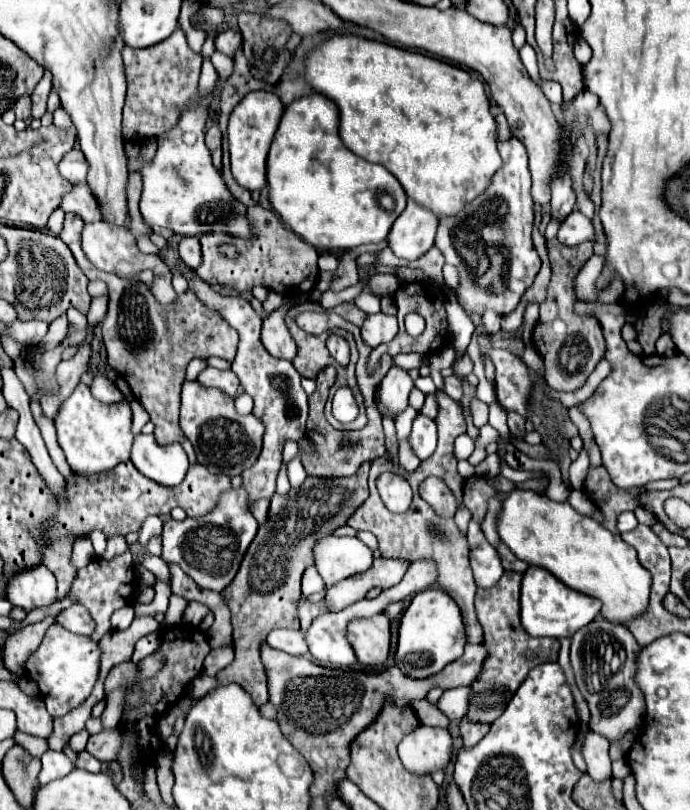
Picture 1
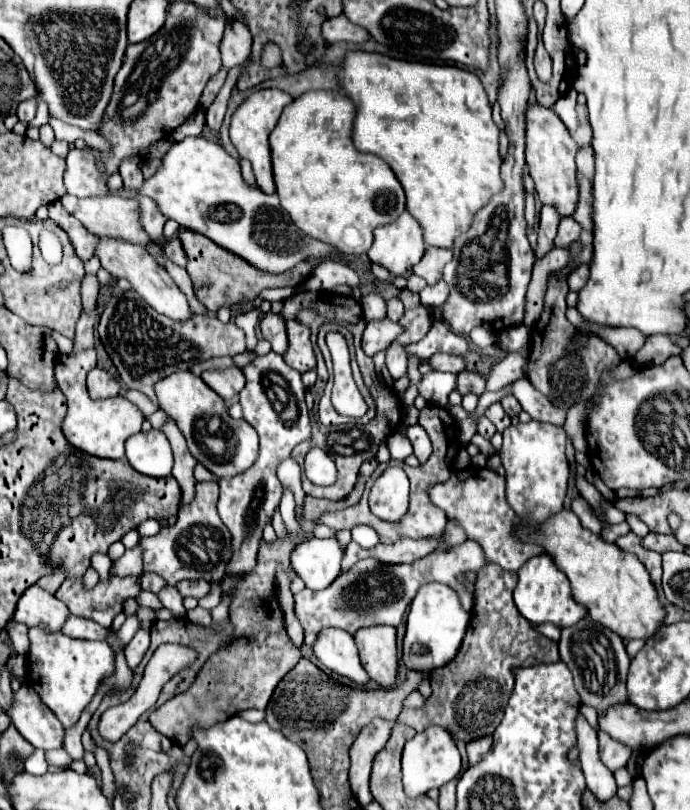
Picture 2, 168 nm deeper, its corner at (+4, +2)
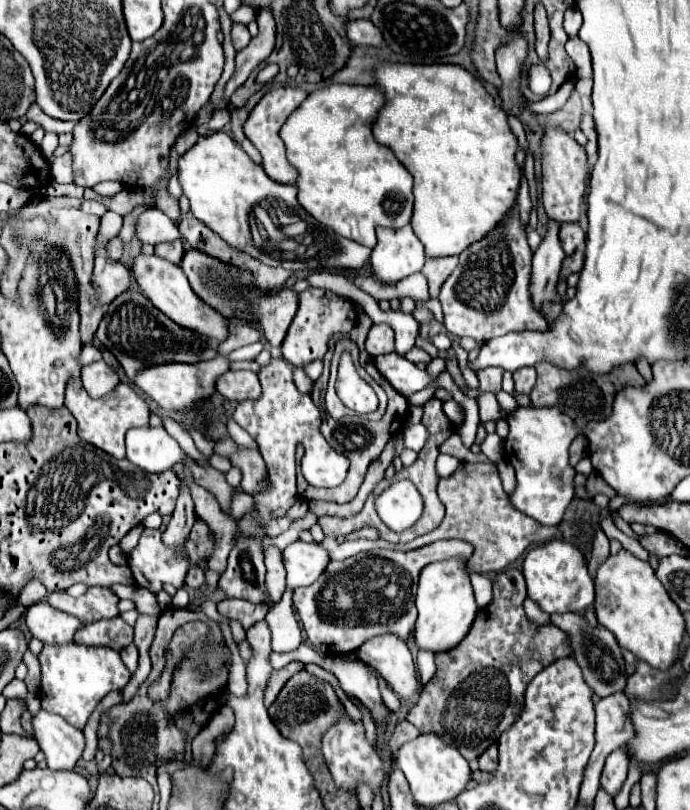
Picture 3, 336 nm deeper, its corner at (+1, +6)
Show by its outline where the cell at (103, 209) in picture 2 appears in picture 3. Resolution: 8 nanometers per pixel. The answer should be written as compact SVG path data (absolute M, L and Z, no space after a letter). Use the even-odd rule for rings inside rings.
M149 207L137 223L137 237L141 239L141 243L149 243L149 245L157 245L163 241L175 241L175 239L183 239L177 223L171 221L165 213L161 213L157 207Z

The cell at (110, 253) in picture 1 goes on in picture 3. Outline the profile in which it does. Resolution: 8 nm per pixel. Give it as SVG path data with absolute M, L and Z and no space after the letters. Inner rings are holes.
M139 253L139 257L135 257L135 261L133 261L133 273L135 273L135 279L137 279L143 295L161 313L165 313L171 321L175 321L177 325L181 325L185 329L193 329L193 333L205 333L207 337L213 337L217 341L225 341L229 337L231 321L225 319L223 315L219 315L215 309L211 309L205 301L201 301L193 293L193 289L189 287L187 277L185 277L185 273L181 271L179 265L169 263L161 257L157 257L157 255Z

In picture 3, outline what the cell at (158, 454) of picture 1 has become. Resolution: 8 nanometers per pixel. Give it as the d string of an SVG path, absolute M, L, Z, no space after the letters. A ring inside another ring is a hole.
M135 427L127 431L127 459L147 473L171 469L187 455L163 427Z

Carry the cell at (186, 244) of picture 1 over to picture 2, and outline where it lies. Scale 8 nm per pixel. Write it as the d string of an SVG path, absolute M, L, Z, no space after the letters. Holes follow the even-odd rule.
M172 237L170 241L166 241L164 245L164 253L170 261L174 261L180 267L186 267L186 251L182 249L182 241L178 241L178 237Z

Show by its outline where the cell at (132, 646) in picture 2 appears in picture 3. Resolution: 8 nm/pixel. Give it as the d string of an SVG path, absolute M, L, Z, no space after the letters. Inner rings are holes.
M129 645L121 651L121 659L125 663L125 667L133 673L137 669L137 659L139 659L139 653L137 653L137 647L135 645Z

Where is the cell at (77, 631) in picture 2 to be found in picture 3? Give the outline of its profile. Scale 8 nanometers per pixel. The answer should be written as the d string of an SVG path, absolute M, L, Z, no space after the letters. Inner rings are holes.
M121 617L101 619L77 631L75 641L81 645L101 645L121 651L133 641L133 627L129 627Z

